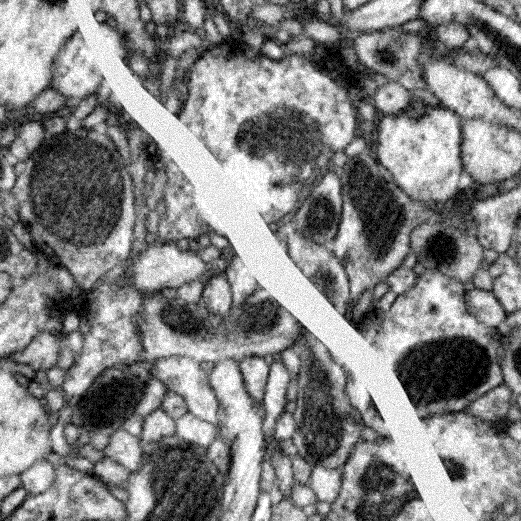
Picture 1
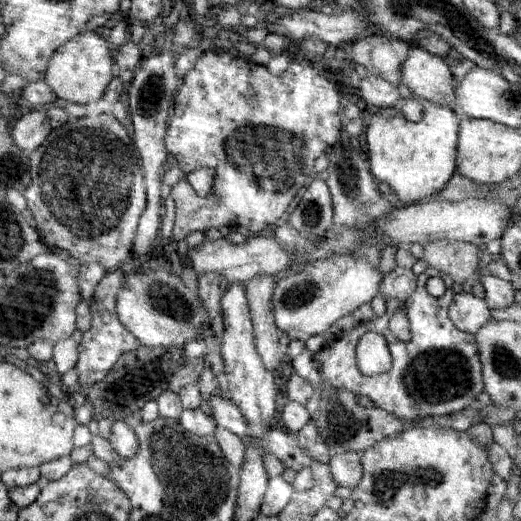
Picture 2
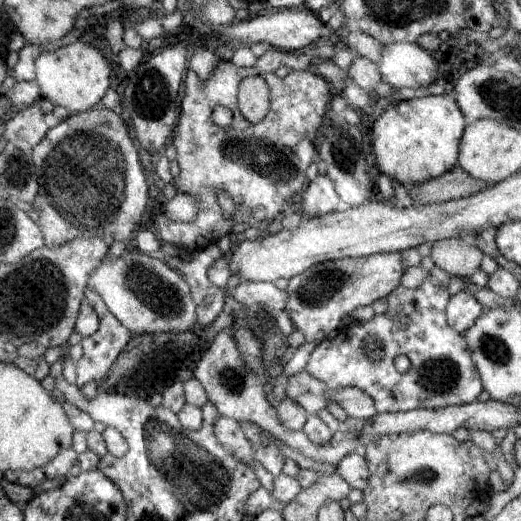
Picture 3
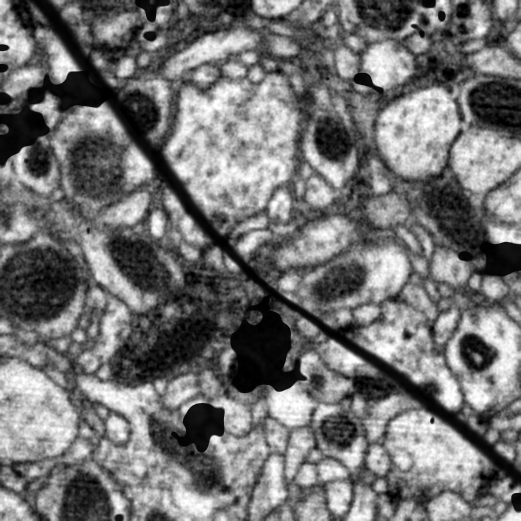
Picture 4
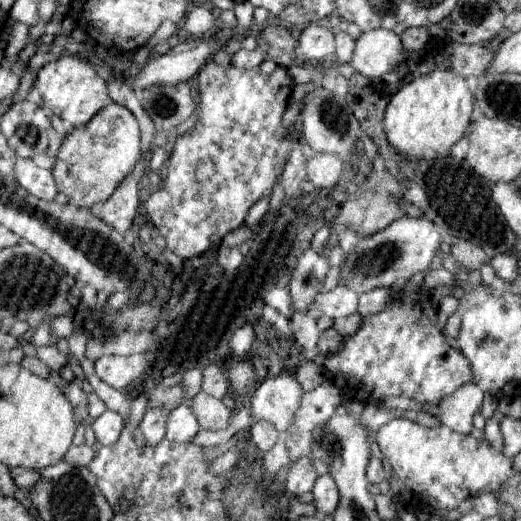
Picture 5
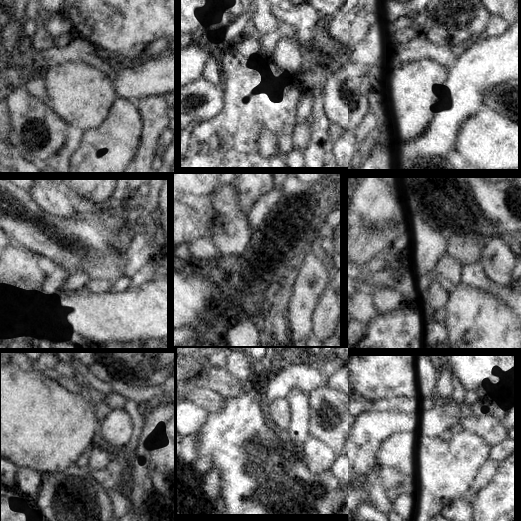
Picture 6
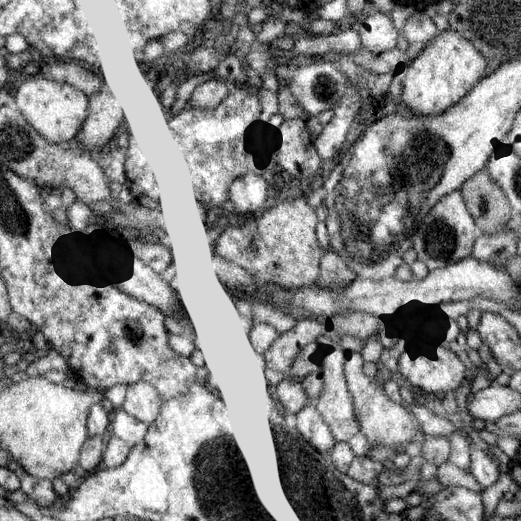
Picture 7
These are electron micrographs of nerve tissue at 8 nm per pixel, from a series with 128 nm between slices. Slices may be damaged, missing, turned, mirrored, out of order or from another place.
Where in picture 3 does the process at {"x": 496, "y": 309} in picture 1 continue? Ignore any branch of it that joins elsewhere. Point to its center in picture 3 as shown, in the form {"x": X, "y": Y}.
{"x": 464, "y": 311}

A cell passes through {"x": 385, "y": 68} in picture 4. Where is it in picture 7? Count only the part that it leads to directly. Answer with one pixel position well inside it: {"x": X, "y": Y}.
{"x": 378, "y": 33}

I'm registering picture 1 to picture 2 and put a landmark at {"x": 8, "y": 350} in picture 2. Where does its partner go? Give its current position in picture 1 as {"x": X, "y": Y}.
{"x": 3, "y": 353}

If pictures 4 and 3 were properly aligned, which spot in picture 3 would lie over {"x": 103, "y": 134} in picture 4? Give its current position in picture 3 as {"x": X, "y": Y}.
{"x": 89, "y": 148}

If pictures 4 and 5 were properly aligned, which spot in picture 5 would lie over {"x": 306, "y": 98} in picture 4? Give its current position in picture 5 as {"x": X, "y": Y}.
{"x": 312, "y": 92}

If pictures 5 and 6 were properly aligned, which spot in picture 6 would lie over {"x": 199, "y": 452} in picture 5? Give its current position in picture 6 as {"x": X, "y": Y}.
{"x": 213, "y": 444}

